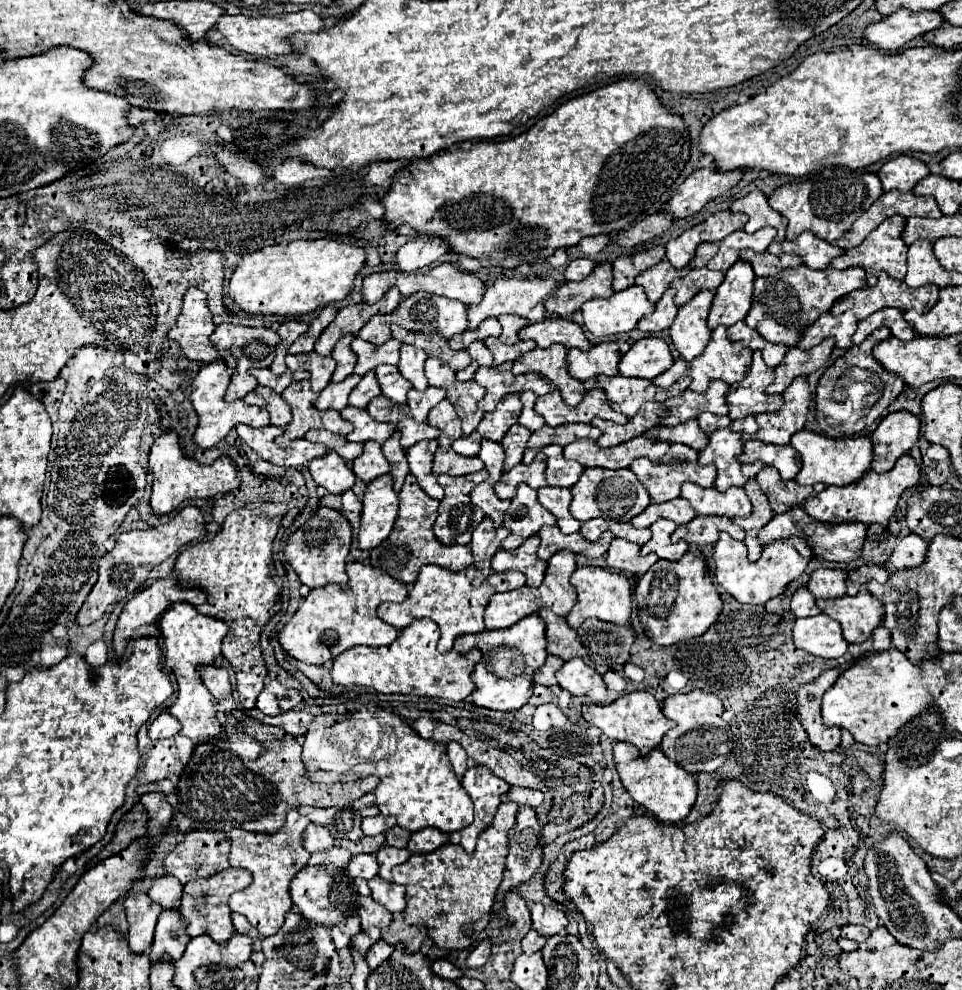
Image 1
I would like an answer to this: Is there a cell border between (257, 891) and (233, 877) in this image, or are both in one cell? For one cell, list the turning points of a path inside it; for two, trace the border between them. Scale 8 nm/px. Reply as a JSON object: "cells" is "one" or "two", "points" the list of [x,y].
{"cells":"two","points":[[230,867],[243,868],[253,878],[252,883],[247,888],[234,892],[228,898],[227,903],[231,913]]}

